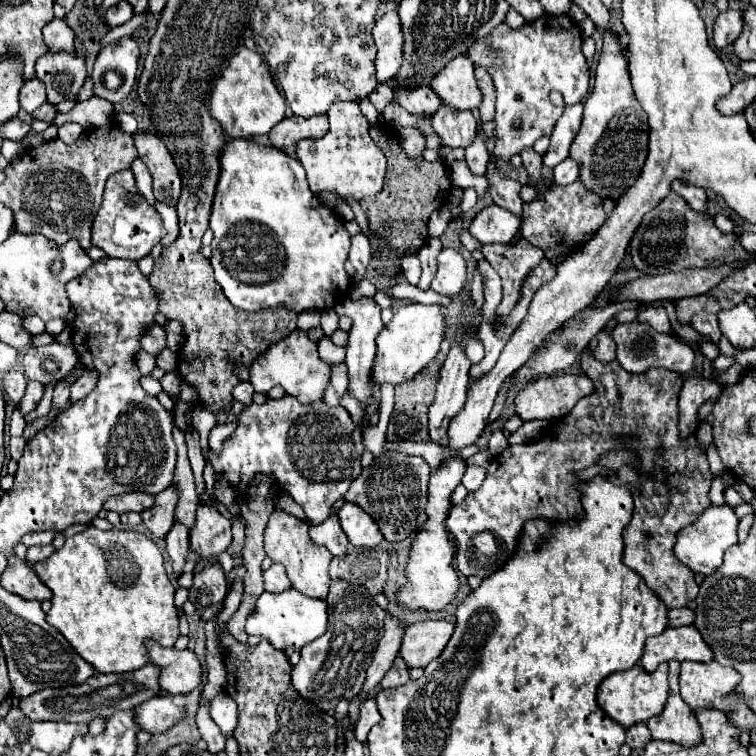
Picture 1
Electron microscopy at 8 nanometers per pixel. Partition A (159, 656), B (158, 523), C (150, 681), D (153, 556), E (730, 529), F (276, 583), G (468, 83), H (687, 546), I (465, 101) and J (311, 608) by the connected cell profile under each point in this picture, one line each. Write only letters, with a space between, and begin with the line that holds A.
A
B
C
D
E H
F
G I
J

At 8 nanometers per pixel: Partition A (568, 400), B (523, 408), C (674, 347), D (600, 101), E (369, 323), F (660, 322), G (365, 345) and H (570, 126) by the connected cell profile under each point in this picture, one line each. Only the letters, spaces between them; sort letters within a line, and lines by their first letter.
A B
C
D
E G
F
H

